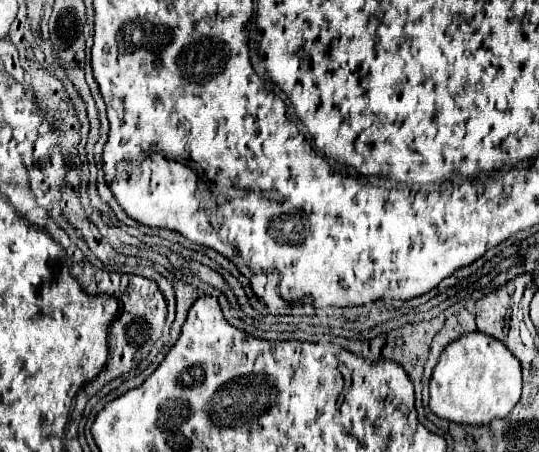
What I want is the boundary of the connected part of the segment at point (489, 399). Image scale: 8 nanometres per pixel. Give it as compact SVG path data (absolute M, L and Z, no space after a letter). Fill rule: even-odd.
M473 331L445 347L437 367L433 369L429 389L429 407L437 417L465 425L491 423L493 419L507 417L521 397L519 359L513 357L503 341Z

